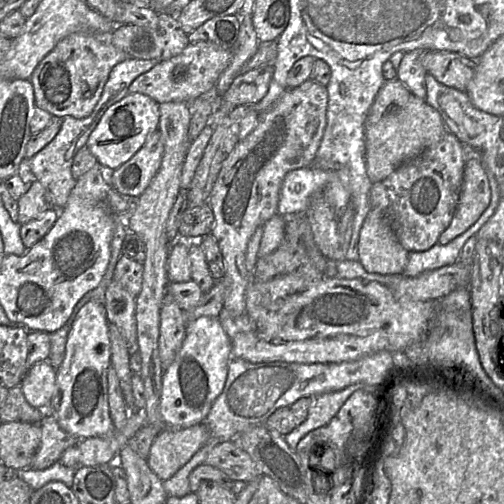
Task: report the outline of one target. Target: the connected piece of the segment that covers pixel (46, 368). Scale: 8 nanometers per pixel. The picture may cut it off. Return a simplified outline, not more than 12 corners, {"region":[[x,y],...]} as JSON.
{"region":[[49,361],[28,369],[20,386],[31,406],[46,409],[57,370]]}

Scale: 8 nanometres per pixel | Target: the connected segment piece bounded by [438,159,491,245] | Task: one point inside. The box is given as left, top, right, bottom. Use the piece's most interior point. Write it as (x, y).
(475, 195)

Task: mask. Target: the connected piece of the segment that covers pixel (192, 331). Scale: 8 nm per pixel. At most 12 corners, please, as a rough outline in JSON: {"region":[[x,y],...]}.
{"region":[[218,317],[187,322],[164,370],[160,415],[203,424],[232,359]]}

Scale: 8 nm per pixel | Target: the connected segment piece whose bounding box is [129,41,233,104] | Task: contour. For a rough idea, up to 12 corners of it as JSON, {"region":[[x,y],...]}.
{"region":[[199,41],[130,85],[159,104],[215,86],[233,51]]}

